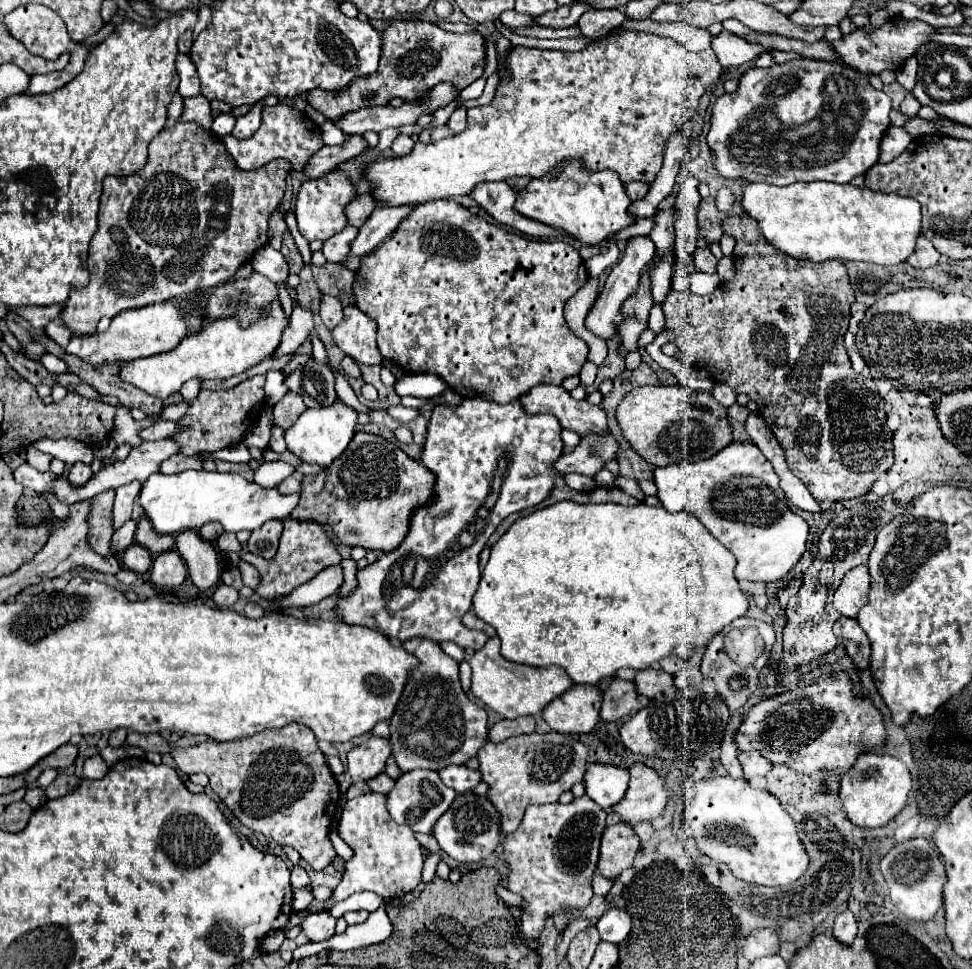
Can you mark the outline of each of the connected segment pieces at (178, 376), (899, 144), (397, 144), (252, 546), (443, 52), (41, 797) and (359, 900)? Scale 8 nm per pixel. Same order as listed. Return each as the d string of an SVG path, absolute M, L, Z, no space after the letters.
M275 299L249 327L241 327L237 319L217 319L199 333L187 335L173 351L121 363L121 379L133 383L139 389L145 389L149 395L167 399L169 395L177 393L185 381L193 377L227 379L261 363L265 357L271 357L281 343L281 335L287 325L289 321L283 311L283 305L279 299Z
M889 127L889 131L885 133L885 139L881 141L879 163L893 161L897 155L901 155L907 149L909 143L911 143L911 135L905 129L901 129L901 127Z
M399 135L395 141L393 141L393 145L391 145L391 149L395 151L395 155L399 155L399 157L403 157L403 155L409 155L409 151L413 151L413 139L411 137L407 137L407 135Z
M269 521L265 525L261 525L259 529L255 529L247 541L247 549L263 559L273 559L273 555L277 553L279 547L279 537L283 531L283 523L281 521Z
M393 21L383 31L381 43L381 61L373 75L353 79L353 83L341 91L309 91L307 101L327 119L337 121L349 111L389 105L393 97L401 97L405 103L417 103L417 99L427 95L429 87L437 87L437 83L453 83L453 87L461 91L483 75L487 45L485 37L477 29L467 33L449 33L429 21Z
M41 787L27 789L27 793L25 793L25 797L23 797L23 801L25 801L25 803L29 803L33 809L37 809L45 799L47 799L47 797L45 797L45 791L43 791Z
M363 891L363 893L355 893L351 897L347 897L345 901L337 903L331 913L333 917L340 918L345 911L355 911L355 909L367 909L367 911L377 911L381 907L383 899L375 893L369 893L369 891Z

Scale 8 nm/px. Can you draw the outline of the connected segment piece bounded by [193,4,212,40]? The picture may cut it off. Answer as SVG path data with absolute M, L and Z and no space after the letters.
M201 4L199 6L197 13L198 13L198 21L193 29L193 40L197 38L199 33L201 33L201 31L203 31L203 29L205 29L207 25L209 25L209 23L211 23L212 17L211 9L204 4Z

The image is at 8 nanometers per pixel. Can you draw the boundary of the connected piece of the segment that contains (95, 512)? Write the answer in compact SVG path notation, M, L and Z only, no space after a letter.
M115 491L99 493L91 499L91 511L89 511L89 545L95 553L107 555L109 553L109 541L113 535L113 499Z

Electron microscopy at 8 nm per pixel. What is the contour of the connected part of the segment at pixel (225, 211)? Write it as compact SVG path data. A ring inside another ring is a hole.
M179 121L179 123L171 123L167 125L149 145L149 159L145 163L145 167L129 177L111 177L107 175L103 179L103 195L101 195L101 209L99 209L99 229L93 235L91 243L89 243L89 273L91 273L91 281L87 287L83 289L73 289L69 293L69 299L65 303L65 307L61 309L61 321L63 325L67 325L73 333L93 333L97 329L97 323L101 317L115 317L125 309L137 309L137 307L145 307L145 305L153 305L153 303L165 303L169 299L177 299L179 295L187 295L191 291L197 289L205 289L205 287L215 287L227 279L231 279L235 275L235 271L247 263L253 253L261 247L265 247L269 243L269 217L273 215L273 211L279 207L283 193L285 193L285 177L291 173L293 167L289 167L289 161L285 159L275 159L271 163L267 163L265 167L259 167L255 171L241 171L235 165L235 159L229 155L225 143L221 143L219 137L215 137L209 129L193 123L193 121Z

